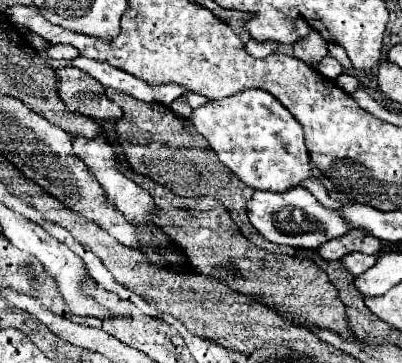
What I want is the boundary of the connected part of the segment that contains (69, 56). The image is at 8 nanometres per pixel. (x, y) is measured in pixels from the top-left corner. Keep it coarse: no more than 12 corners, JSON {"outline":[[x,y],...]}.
{"outline":[[54,46],[46,50],[48,58],[74,60],[78,50],[74,46]]}

